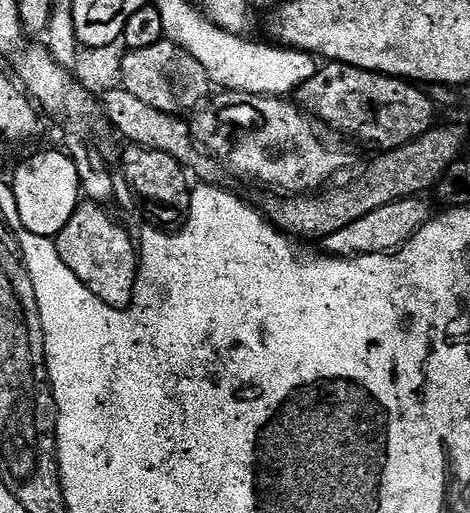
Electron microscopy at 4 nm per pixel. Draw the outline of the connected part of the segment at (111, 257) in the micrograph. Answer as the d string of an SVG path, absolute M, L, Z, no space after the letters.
M82 201L71 220L67 220L63 232L57 234L55 241L63 264L67 264L67 268L79 276L83 285L95 297L103 300L103 304L123 310L133 300L139 250L134 235L132 238L123 227L117 226L116 220L105 214L105 210L104 205Z

